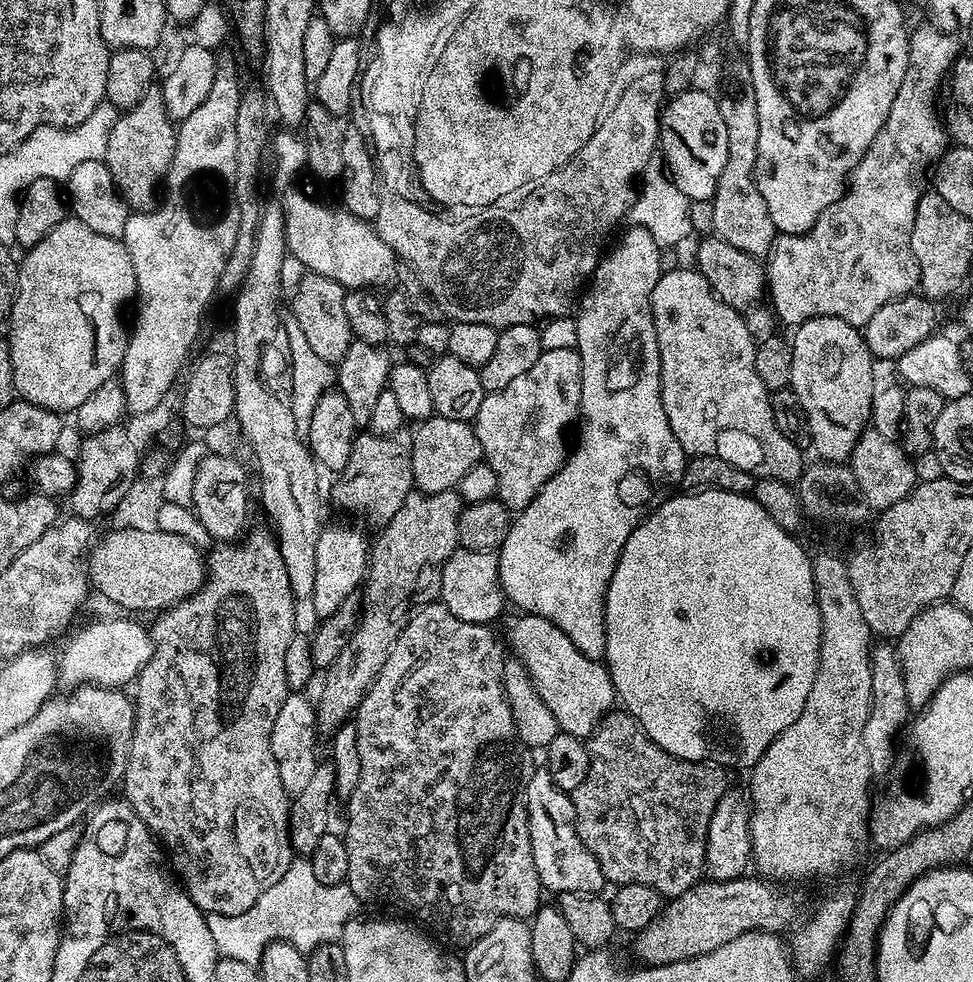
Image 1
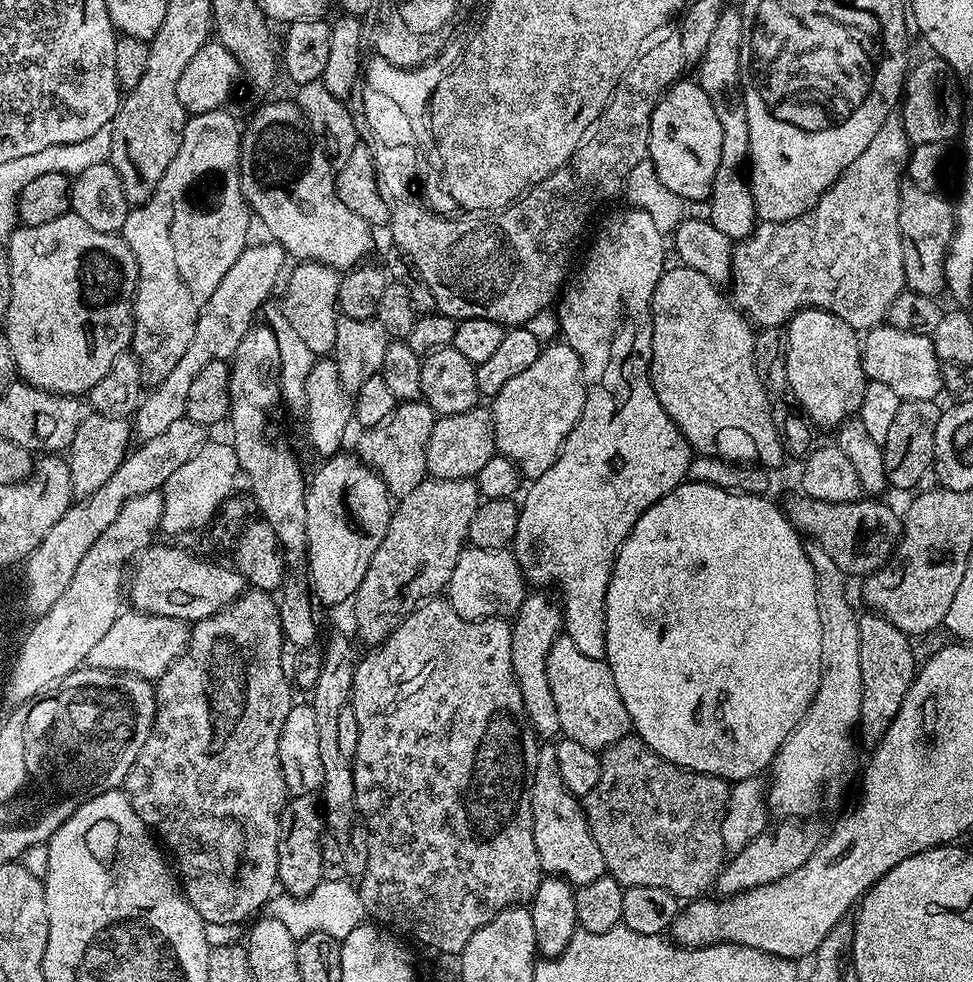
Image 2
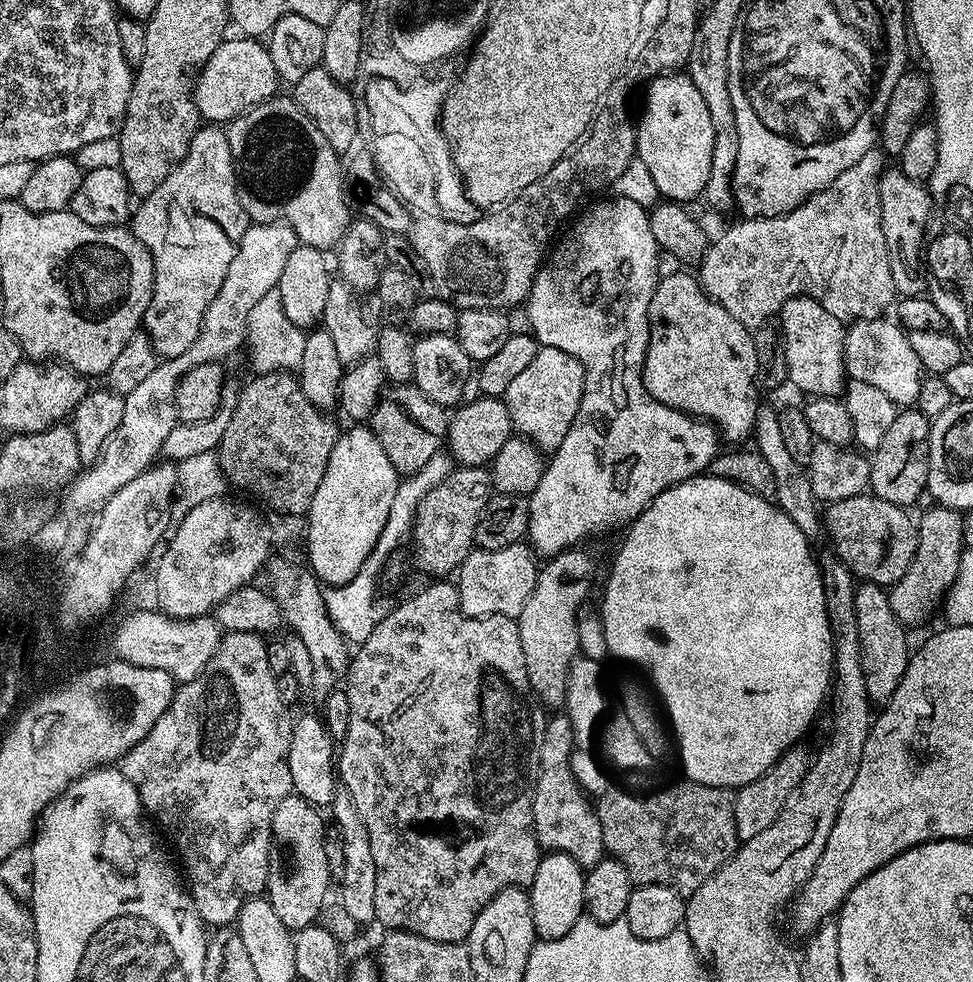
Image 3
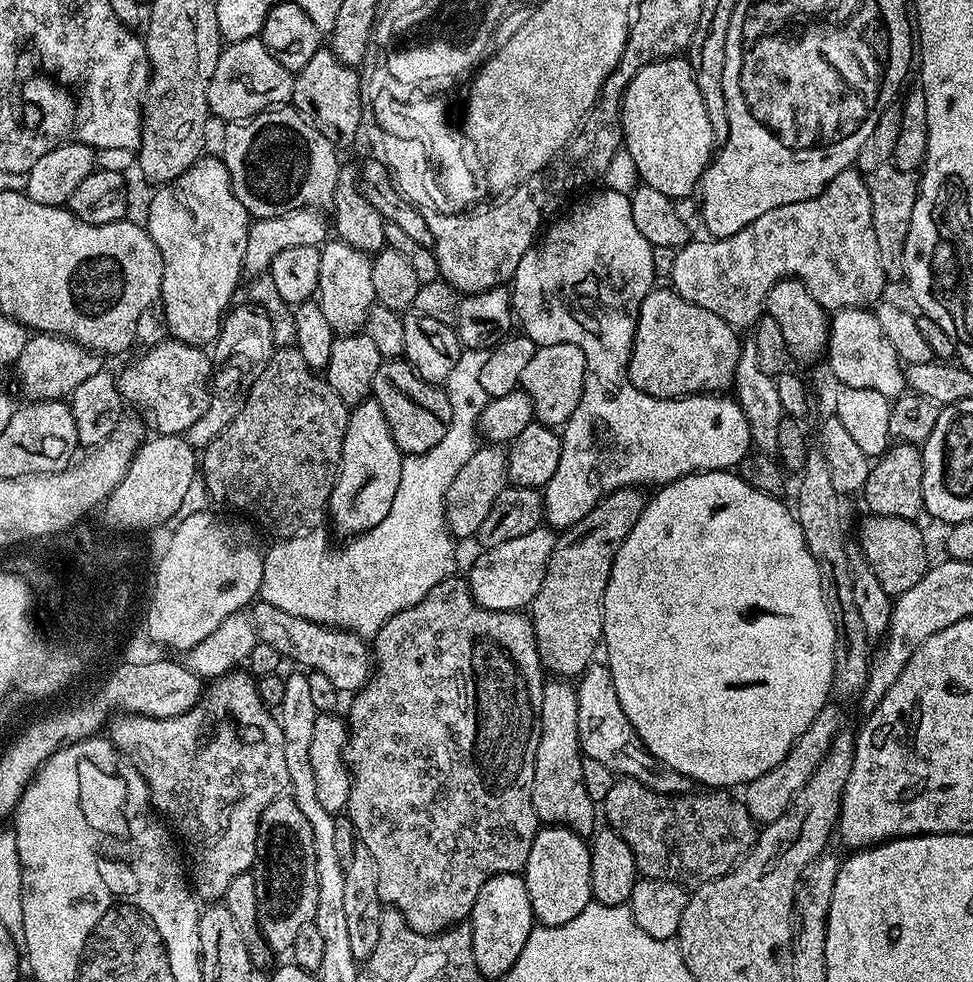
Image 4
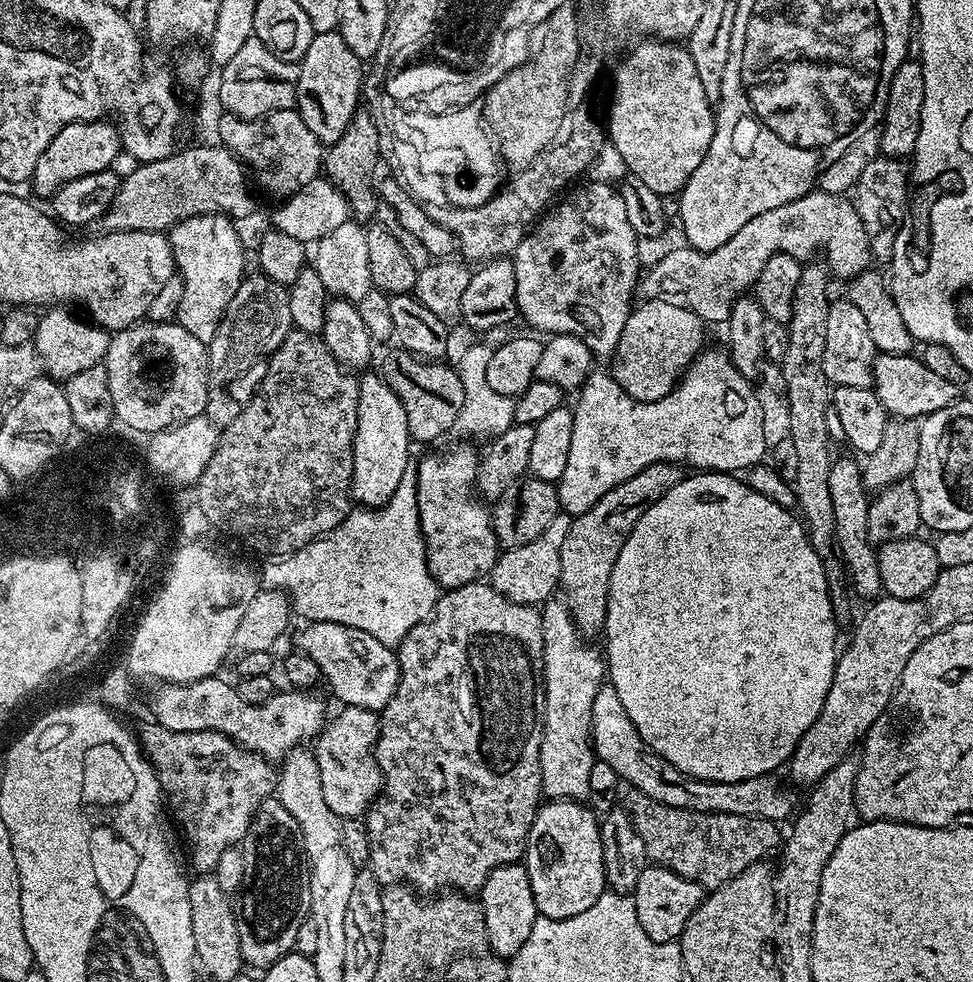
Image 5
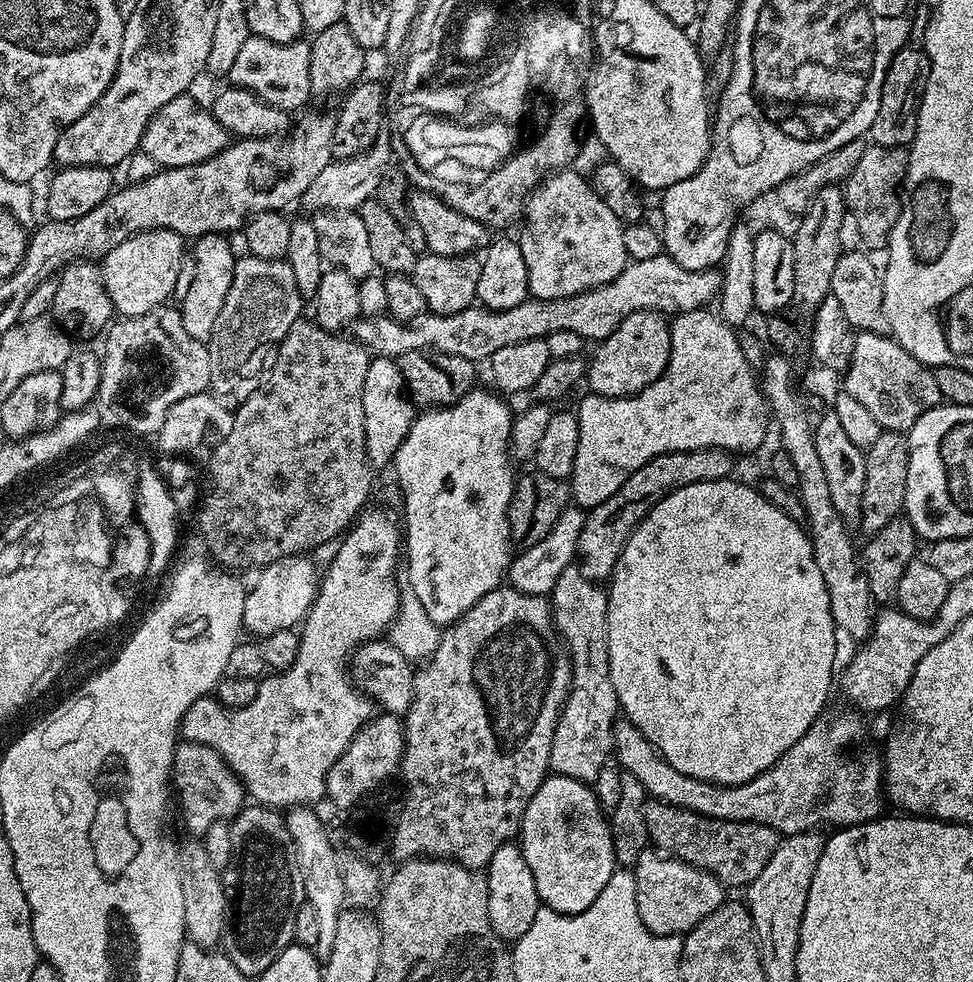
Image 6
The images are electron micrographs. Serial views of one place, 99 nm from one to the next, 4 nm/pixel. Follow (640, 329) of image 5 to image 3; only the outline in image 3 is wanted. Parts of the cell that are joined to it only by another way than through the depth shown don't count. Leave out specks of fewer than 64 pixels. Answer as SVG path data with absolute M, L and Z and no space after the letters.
M681 270L661 276L656 281L656 289L648 307L648 349L642 373L644 385L658 402L715 424L725 441L747 441L744 439L747 436L749 439L755 429L756 412L762 407L762 400L756 397L758 361L753 333L742 322L738 322L730 310L709 298L699 279L688 272L691 271Z

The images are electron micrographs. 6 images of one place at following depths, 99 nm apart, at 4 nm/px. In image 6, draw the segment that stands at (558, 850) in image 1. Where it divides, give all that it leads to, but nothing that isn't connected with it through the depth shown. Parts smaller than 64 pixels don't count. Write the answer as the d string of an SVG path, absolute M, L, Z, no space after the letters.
M574 562L562 570L558 582L554 582L550 593L552 623L568 653L572 657L572 686L560 710L554 730L554 742L550 746L549 769L555 775L581 780L586 785L598 778L598 770L609 763L613 755L612 731L618 719L618 705L614 682L610 678L608 657L608 593L597 581L585 574L583 567Z

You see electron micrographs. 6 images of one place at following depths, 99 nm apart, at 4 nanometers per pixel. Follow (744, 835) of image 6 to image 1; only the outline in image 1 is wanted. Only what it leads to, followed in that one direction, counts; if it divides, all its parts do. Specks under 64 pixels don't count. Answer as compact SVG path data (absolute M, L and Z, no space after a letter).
M613 710L602 717L600 725L592 731L591 736L587 737L586 743L590 754L590 770L586 774L586 782L582 782L582 786L575 788L570 795L572 805L576 811L578 838L582 838L586 850L590 850L590 854L594 854L594 858L598 858L598 866L602 866L605 881L612 886L622 884L650 886L664 898L686 894L686 890L690 890L694 885L700 883L705 875L704 859L706 858L706 842L708 841L708 831L710 830L710 818L714 818L718 802L722 798L725 788L729 787L730 784L730 780L724 777L725 769L719 764L709 764L698 760L683 760L666 750L662 750L662 746L655 744L645 734L644 728L627 710Z

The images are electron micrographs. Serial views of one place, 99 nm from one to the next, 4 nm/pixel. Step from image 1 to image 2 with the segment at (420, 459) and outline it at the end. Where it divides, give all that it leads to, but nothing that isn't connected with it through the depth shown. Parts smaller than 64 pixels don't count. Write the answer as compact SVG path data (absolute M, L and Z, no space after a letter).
M477 406L466 410L466 414L450 414L437 419L434 431L430 433L430 442L426 448L426 466L428 476L434 480L470 480L490 462L490 458L497 455L496 439L494 438L494 422L492 413L487 407Z

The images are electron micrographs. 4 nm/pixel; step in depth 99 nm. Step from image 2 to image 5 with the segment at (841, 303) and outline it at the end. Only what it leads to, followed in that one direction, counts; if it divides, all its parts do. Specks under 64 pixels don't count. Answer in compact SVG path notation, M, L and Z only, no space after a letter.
M813 190L794 202L786 202L786 206L778 206L778 210L766 210L766 214L758 214L758 218L750 218L750 222L746 222L746 226L742 226L742 230L738 230L734 238L718 246L718 250L700 252L697 248L687 246L676 248L639 281L639 295L642 294L641 297L648 298L654 294L655 299L670 302L670 306L682 306L709 325L723 325L728 319L733 302L755 285L757 278L762 274L762 266L766 266L766 262L770 262L770 258L774 258L774 254L779 252L790 254L795 260L801 262L815 257L812 255L816 251L824 252L822 260L829 273L835 279L837 276L838 279L844 280L843 282L851 281L853 276L869 267L872 251L868 245L866 230L858 218L855 203L851 199L844 199L848 198Z

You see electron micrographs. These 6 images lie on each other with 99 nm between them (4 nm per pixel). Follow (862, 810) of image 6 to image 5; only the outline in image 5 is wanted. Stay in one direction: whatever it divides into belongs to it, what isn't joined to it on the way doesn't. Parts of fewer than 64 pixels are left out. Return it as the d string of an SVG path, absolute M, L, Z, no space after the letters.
M610 682L601 684L598 694L594 694L592 748L596 751L596 759L606 762L606 766L611 766L625 785L633 784L631 787L635 791L671 808L714 814L738 814L777 822L783 822L784 819L787 821L793 815L792 796L780 785L779 775L746 778L742 782L714 782L696 780L692 776L682 774L682 770L670 766L670 762L666 762L657 752L646 746L634 722L630 722L630 714L626 714L622 702L618 702L618 690L614 690Z

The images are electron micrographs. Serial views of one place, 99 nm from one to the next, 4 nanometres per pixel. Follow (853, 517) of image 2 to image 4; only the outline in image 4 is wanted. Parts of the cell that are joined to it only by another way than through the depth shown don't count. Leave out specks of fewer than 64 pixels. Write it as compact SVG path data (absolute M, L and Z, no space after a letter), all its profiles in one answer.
M865 515L860 524L859 548L870 566L874 566L874 574L878 574L882 590L890 597L897 597L910 586L922 582L930 567L928 548L924 545L924 532L919 528L916 520L894 518L893 516Z

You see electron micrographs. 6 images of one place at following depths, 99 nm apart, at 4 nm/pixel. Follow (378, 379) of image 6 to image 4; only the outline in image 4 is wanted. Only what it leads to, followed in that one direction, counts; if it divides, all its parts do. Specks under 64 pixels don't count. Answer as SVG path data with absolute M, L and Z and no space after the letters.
M375 398L355 405L348 413L340 473L336 475L336 485L328 503L328 516L336 523L338 531L348 532L346 534L366 532L386 518L402 478L403 460L404 456L390 434L386 414L382 414L382 406Z

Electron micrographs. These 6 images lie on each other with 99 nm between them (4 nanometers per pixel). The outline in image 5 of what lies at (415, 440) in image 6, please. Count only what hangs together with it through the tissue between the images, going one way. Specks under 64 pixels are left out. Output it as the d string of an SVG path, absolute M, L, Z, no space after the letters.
M456 448L444 456L440 454L428 456L418 466L417 502L424 541L427 544L429 572L439 587L444 590L480 580L483 572L484 575L491 573L498 555L498 545L492 529L489 509L483 503L478 502L474 495L477 463L477 453L472 453L468 448Z

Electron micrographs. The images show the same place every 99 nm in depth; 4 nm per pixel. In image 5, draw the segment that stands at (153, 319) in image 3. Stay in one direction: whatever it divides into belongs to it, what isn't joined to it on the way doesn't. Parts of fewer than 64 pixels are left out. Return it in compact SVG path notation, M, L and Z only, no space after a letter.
M207 212L178 222L167 233L174 254L176 272L184 280L182 302L178 305L174 320L186 330L190 330L190 334L194 334L194 338L201 340L204 345L208 345L214 338L214 330L218 330L218 322L222 314L226 314L226 306L230 306L230 298L238 294L240 281L246 275L242 266L243 250L246 244L245 241L240 241L240 232L232 224L235 224L233 217L223 216L221 212Z

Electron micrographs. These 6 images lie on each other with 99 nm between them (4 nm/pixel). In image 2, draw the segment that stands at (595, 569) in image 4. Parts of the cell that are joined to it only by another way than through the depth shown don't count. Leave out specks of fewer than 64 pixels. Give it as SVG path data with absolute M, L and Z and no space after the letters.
M536 590L533 594L525 595L520 611L511 621L512 633L510 634L510 662L514 666L514 678L518 682L518 690L522 690L522 706L533 732L540 738L556 738L561 735L558 722L558 706L554 702L554 690L550 690L548 681L548 655L554 646L556 637L561 635L564 626L564 613L561 605L555 599L543 596L543 591Z

